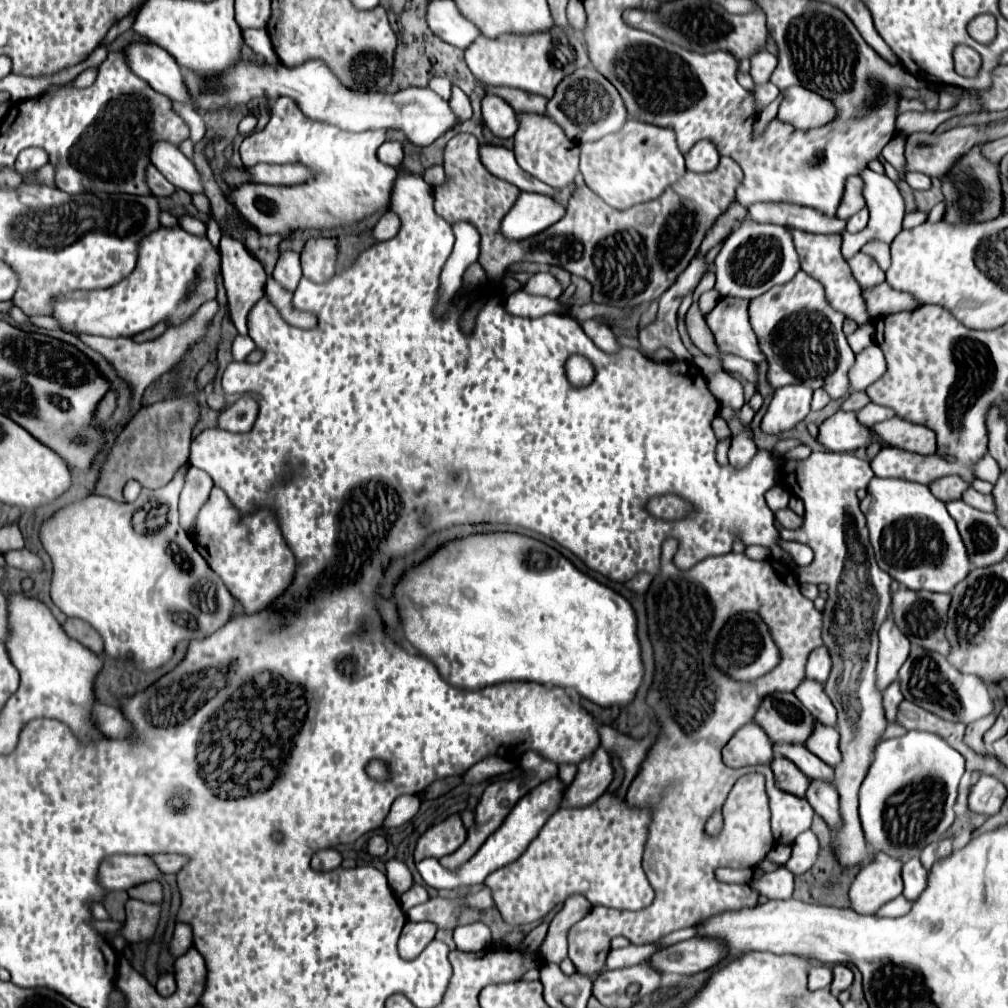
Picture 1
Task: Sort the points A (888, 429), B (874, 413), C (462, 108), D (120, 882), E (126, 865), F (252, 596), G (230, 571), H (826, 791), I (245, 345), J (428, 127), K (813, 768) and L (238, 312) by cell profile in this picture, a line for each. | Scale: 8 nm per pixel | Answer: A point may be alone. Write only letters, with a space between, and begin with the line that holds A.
A
B
C
D E
F G
H
I
J
K
L

